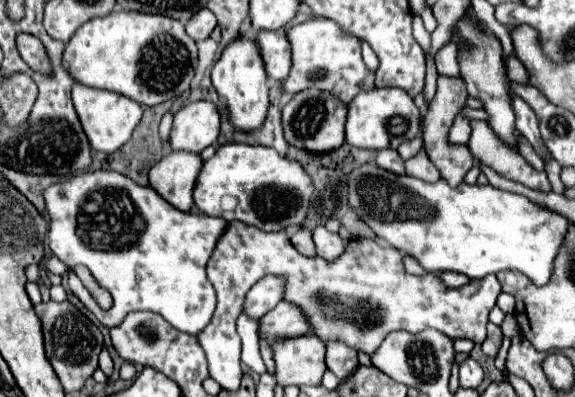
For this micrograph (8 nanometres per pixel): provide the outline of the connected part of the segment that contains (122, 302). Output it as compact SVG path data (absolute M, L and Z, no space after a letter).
M88 170L84 174L76 174L66 182L56 182L44 190L46 212L50 216L50 232L48 232L48 248L54 256L58 256L66 266L82 264L86 266L96 282L106 288L114 300L110 310L102 310L88 288L80 282L76 274L70 272L68 286L78 296L78 300L108 328L120 324L126 314L136 310L150 310L160 314L168 324L176 330L196 336L206 324L212 320L216 306L216 292L210 282L206 282L206 262L216 246L220 232L226 228L226 220L204 216L204 214L186 214L166 200L162 200L150 186L140 186L132 178L112 172L112 170Z

